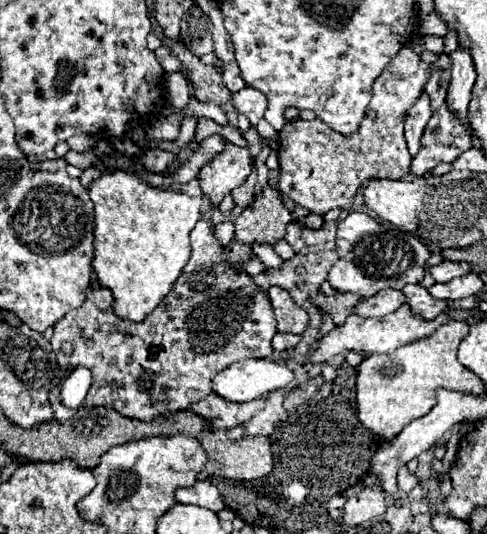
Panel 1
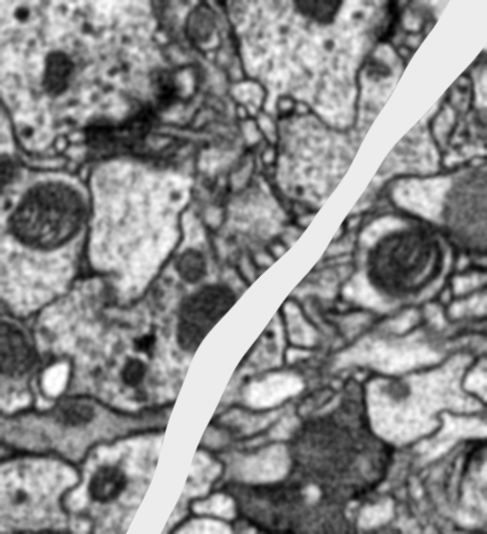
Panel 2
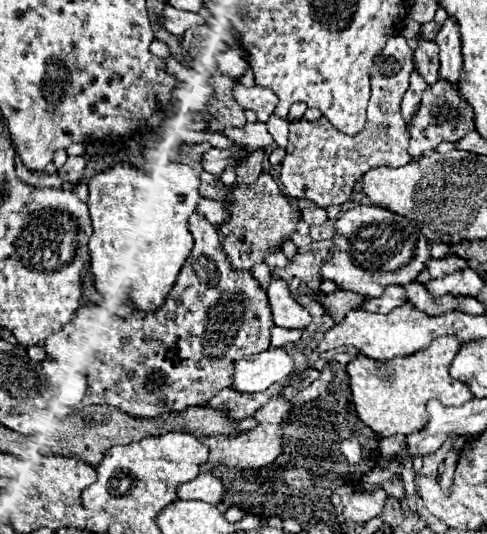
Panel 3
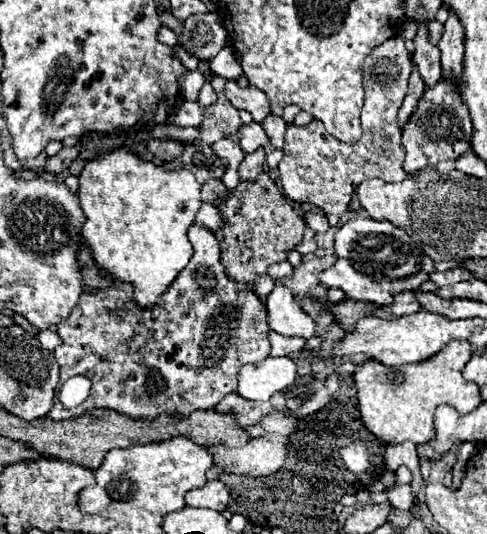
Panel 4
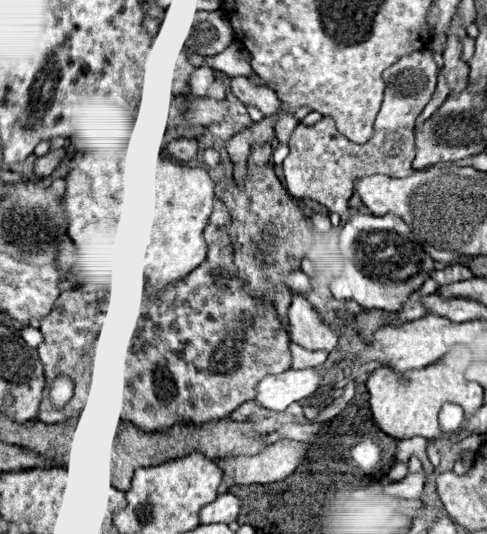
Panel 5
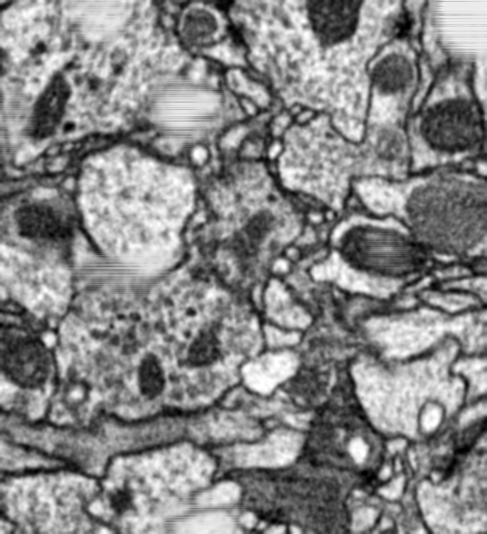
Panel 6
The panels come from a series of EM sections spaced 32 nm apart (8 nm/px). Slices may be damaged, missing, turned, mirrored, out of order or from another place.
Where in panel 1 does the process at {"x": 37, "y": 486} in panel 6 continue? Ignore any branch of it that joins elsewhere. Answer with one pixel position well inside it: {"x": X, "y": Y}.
{"x": 40, "y": 503}

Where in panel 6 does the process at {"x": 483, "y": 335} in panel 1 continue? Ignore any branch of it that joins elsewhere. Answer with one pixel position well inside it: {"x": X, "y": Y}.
{"x": 481, "y": 372}

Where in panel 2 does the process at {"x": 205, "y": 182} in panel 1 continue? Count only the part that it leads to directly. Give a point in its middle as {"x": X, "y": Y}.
{"x": 212, "y": 161}

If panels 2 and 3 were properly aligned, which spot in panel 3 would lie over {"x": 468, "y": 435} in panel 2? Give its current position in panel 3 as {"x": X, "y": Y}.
{"x": 457, "y": 429}

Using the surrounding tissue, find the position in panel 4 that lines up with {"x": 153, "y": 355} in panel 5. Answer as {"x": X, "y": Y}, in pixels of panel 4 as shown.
{"x": 148, "y": 358}

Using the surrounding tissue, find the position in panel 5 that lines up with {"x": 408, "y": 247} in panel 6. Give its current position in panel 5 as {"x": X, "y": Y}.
{"x": 408, "y": 246}

